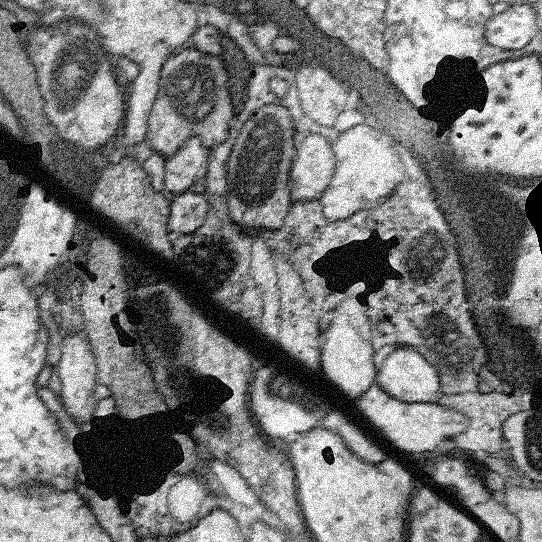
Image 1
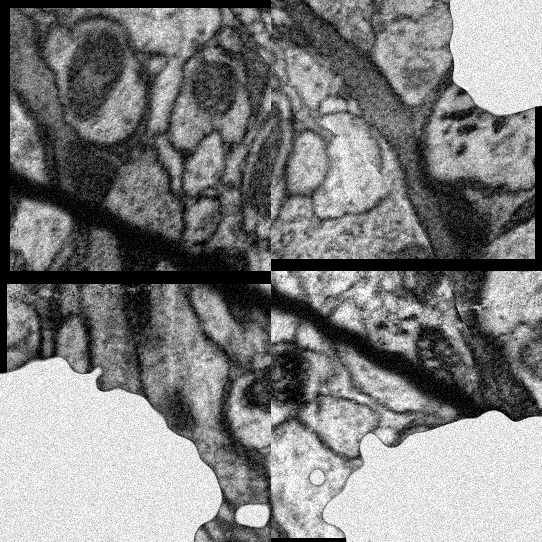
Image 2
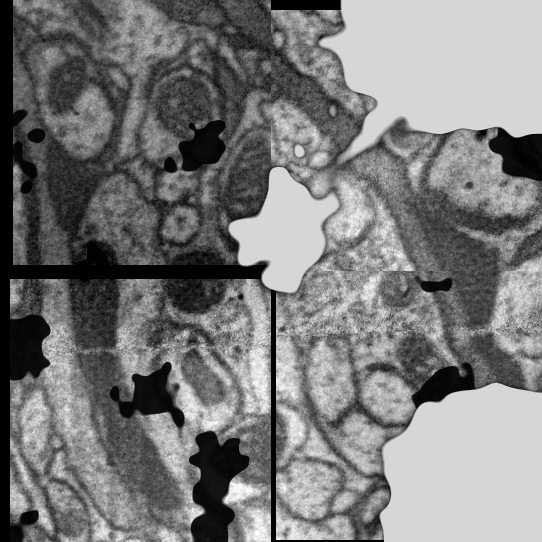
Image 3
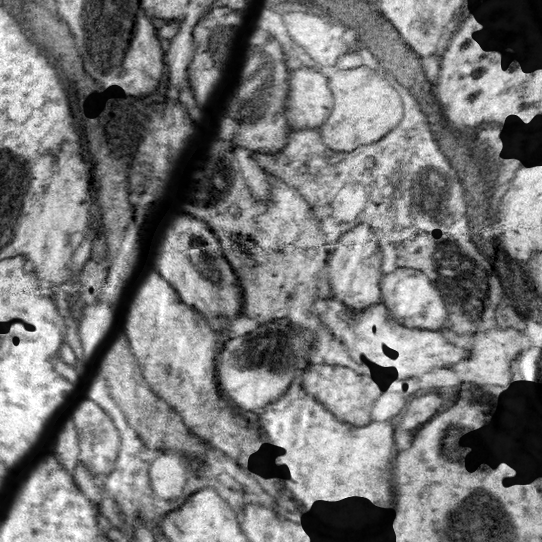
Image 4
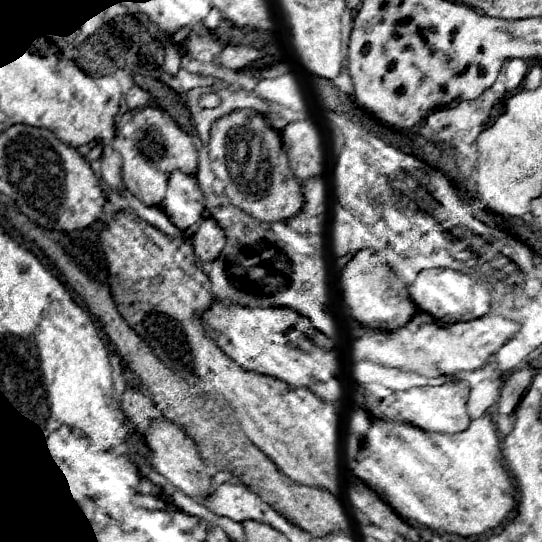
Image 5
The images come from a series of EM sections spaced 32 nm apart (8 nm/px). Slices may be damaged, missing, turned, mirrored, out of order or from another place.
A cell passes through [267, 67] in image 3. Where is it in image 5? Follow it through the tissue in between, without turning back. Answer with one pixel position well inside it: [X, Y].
[237, 57]

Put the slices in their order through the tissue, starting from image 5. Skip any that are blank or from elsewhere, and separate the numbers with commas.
5, 4, 2, 1, 3

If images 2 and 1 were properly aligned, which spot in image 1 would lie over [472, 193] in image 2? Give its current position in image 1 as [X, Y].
[501, 191]

